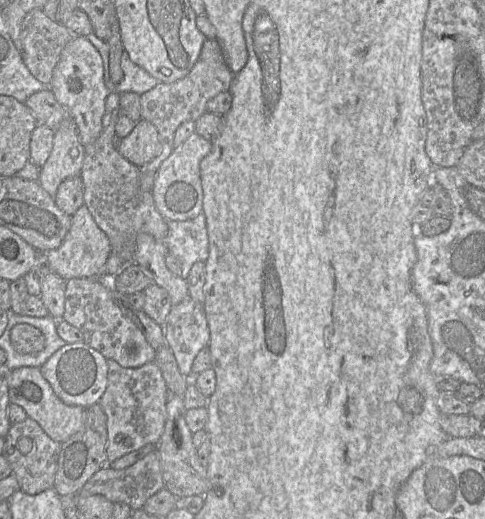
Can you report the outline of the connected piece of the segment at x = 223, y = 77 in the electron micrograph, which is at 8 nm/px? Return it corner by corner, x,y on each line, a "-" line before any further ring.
206,39
198,60
189,74
172,83
158,83
153,89
140,95
142,120
152,123
158,131
162,144
160,154
149,163
139,167
139,185
142,193
152,192
161,163
174,150
174,136
178,127
186,121
196,122
207,111
207,103
221,92
229,91
234,74
224,61
217,40

